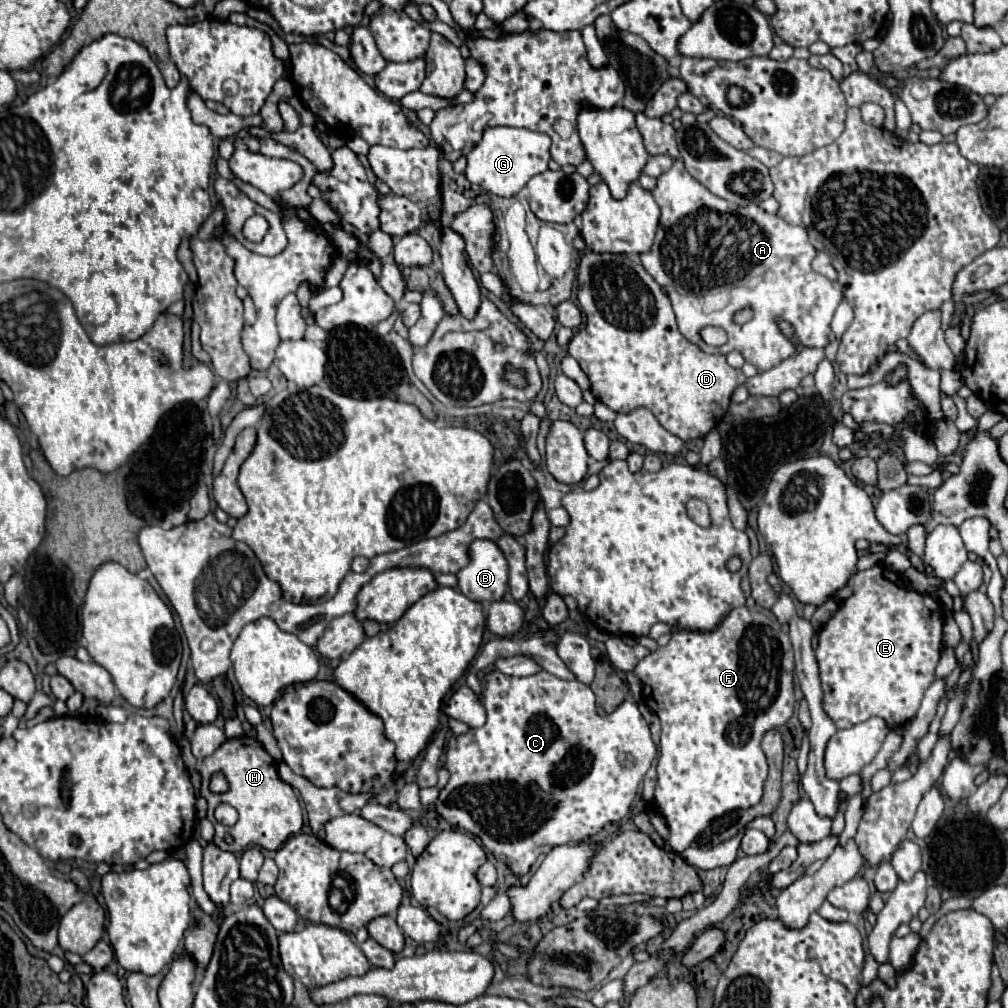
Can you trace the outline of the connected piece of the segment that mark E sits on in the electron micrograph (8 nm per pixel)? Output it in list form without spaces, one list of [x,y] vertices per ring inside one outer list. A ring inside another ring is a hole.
[[[884,566],[850,576],[852,596],[846,598],[820,632],[816,660],[824,690],[824,710],[838,728],[850,728],[872,716],[880,716],[890,728],[902,726],[918,712],[924,690],[936,680],[934,670],[942,652],[944,608],[934,596],[920,594],[902,582],[898,572]]]

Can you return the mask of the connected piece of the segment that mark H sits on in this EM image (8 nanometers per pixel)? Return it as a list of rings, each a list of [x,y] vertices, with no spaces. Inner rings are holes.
[[[240,736],[226,740],[210,758],[204,758],[200,766],[202,774],[202,796],[208,800],[208,820],[216,828],[214,844],[222,850],[230,850],[234,854],[244,852],[250,846],[258,846],[264,850],[278,850],[292,834],[298,834],[302,828],[302,808],[298,798],[288,786],[280,780],[276,762],[270,758],[270,754],[262,748],[262,744],[256,738]],[[214,774],[224,774],[230,788],[228,792],[216,794],[210,790],[210,780]],[[220,802],[228,802],[238,810],[238,822],[234,826],[222,826],[214,818],[214,808]],[[224,836],[232,836],[234,842],[226,844]]]

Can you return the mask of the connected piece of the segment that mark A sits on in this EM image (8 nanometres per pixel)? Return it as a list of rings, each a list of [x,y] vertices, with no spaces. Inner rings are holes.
[[[676,160],[674,166],[658,178],[658,184],[652,190],[652,194],[660,204],[660,230],[658,230],[658,236],[654,238],[652,248],[640,254],[640,260],[646,272],[668,292],[676,312],[678,328],[690,342],[698,344],[704,352],[710,352],[710,354],[728,354],[730,350],[738,350],[746,362],[766,372],[772,366],[796,354],[794,340],[786,338],[780,332],[782,320],[792,324],[794,338],[802,346],[824,348],[828,342],[836,338],[830,328],[830,322],[836,306],[842,302],[842,290],[838,282],[830,282],[810,268],[810,262],[816,256],[816,250],[808,242],[808,234],[802,226],[786,224],[782,218],[778,218],[776,214],[766,214],[756,204],[750,204],[744,208],[732,206],[730,202],[714,196],[696,178],[692,178],[684,168],[682,160]],[[742,289],[744,289],[744,296],[742,296],[744,302],[740,302],[742,298],[734,300],[734,294],[742,294]],[[744,306],[754,308],[754,318],[746,324],[734,324],[732,320],[734,312]],[[706,326],[724,328],[728,332],[728,342],[718,348],[708,346],[700,336],[700,330]]]

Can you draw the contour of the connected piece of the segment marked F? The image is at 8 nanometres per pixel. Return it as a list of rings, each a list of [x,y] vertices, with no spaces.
[[[740,606],[712,632],[672,632],[672,640],[644,656],[636,664],[634,674],[642,680],[644,702],[662,722],[660,760],[656,766],[658,782],[650,804],[664,816],[670,828],[668,846],[680,854],[710,820],[732,810],[750,808],[762,800],[768,764],[760,740],[776,724],[786,724],[794,712],[792,644],[770,610]]]

